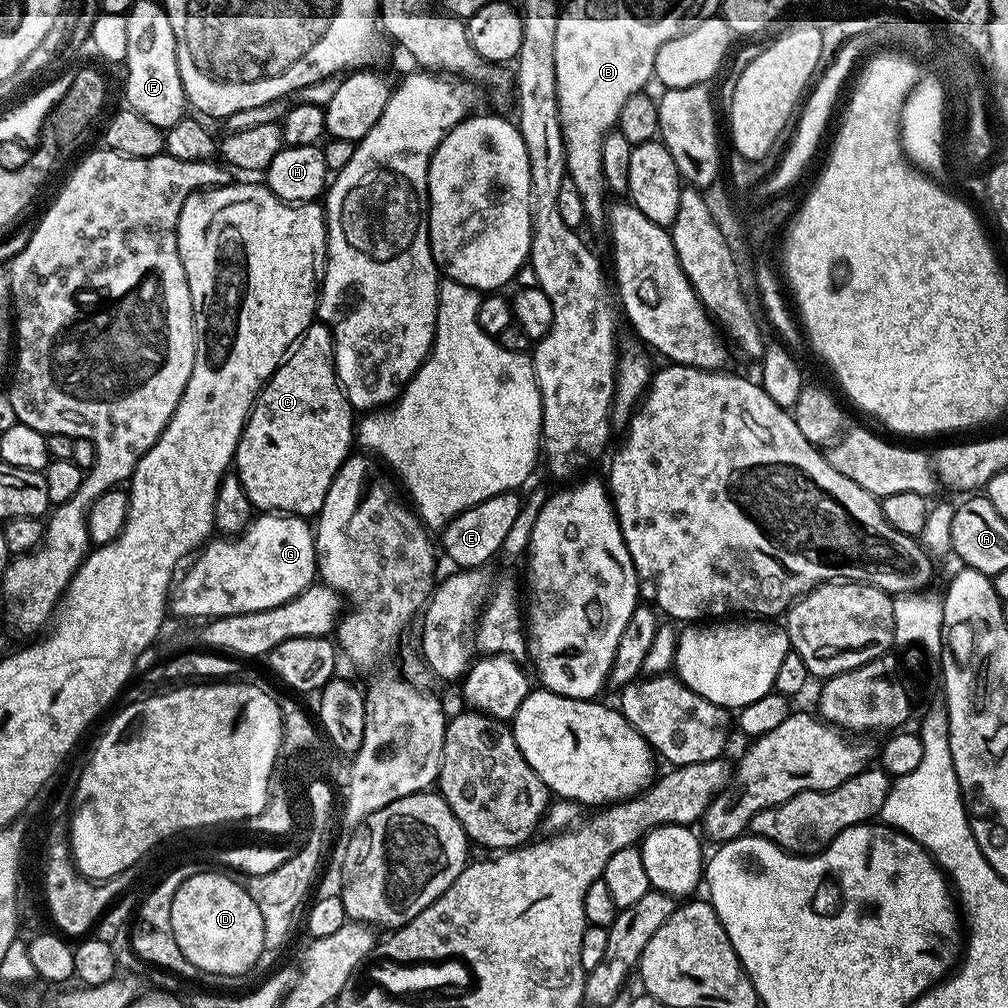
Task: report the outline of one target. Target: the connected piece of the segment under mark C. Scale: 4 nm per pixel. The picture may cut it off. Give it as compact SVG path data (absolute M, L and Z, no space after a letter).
M313 322L261 388L236 447L234 472L240 477L253 509L264 514L291 514L305 518L320 513L338 470L354 448L358 420L352 415L352 403L336 376L332 332L327 324Z

